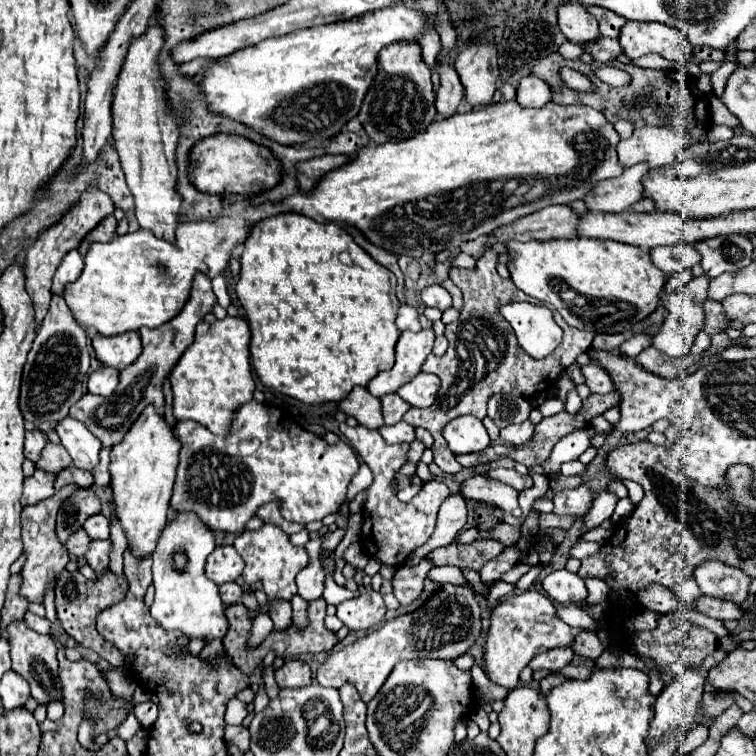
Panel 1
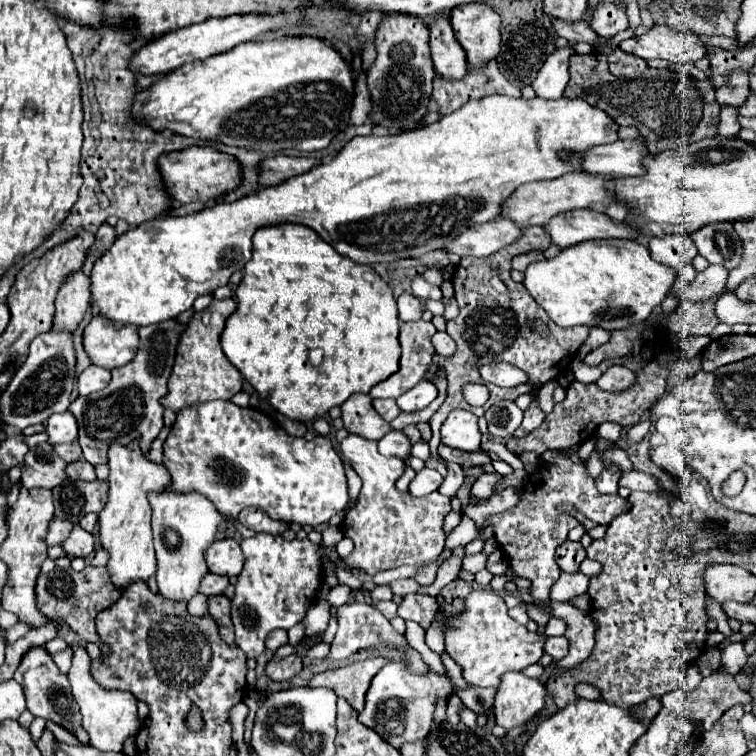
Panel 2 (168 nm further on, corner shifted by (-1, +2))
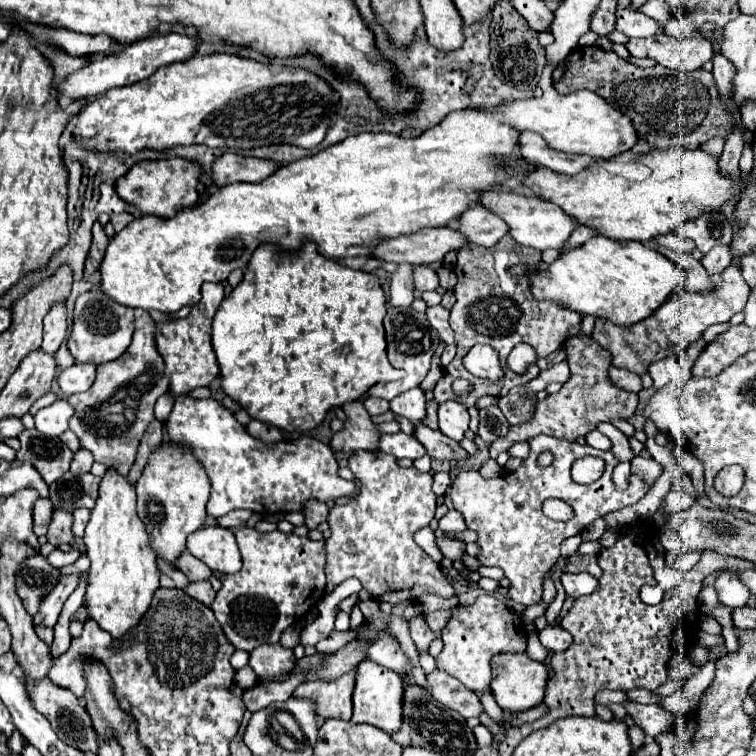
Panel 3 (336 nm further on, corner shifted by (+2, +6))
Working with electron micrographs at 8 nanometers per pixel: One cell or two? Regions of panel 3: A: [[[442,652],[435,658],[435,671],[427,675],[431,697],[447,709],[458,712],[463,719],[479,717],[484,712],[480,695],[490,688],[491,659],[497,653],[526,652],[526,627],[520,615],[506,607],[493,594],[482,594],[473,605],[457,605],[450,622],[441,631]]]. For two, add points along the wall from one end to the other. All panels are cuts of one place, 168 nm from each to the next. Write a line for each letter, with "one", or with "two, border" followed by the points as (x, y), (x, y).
A: two, border (437, 669), (444, 670), (450, 676), (457, 678), (479, 695)

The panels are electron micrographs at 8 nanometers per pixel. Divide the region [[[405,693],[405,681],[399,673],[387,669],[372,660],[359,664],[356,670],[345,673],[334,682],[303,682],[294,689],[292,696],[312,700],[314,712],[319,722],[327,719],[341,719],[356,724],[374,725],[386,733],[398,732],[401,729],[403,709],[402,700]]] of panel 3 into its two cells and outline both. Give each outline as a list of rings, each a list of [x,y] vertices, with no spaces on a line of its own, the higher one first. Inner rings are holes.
[[[364,661],[358,665],[355,673],[355,685],[352,693],[352,722],[374,725],[374,727],[383,729],[388,734],[398,732],[402,726],[404,693],[405,681],[399,673],[395,673],[375,661]]]
[[[356,670],[349,671],[334,682],[303,682],[294,689],[292,696],[312,700],[315,704],[314,712],[320,723],[334,718],[351,721],[355,673]]]

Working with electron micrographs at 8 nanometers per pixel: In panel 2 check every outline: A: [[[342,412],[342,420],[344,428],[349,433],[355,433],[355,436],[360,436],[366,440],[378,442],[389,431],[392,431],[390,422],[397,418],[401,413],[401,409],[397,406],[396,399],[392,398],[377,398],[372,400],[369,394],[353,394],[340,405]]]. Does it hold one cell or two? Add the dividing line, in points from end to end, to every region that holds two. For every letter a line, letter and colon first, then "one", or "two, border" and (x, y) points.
A: two, border (372, 400), (372, 406), (389, 422)

